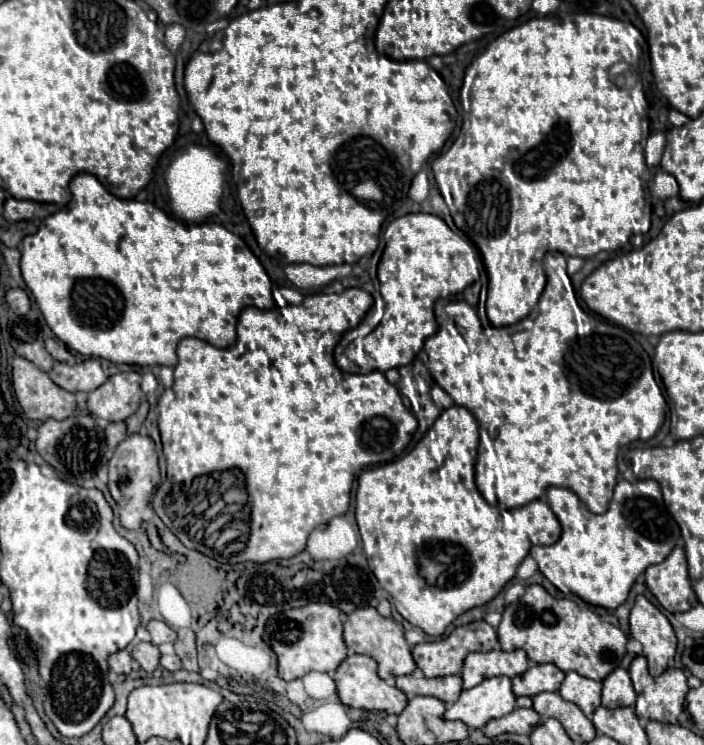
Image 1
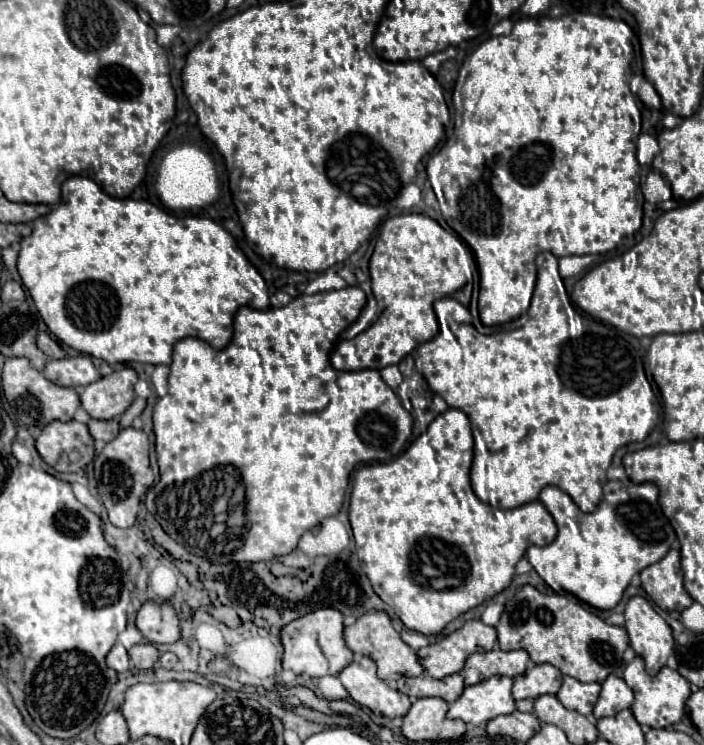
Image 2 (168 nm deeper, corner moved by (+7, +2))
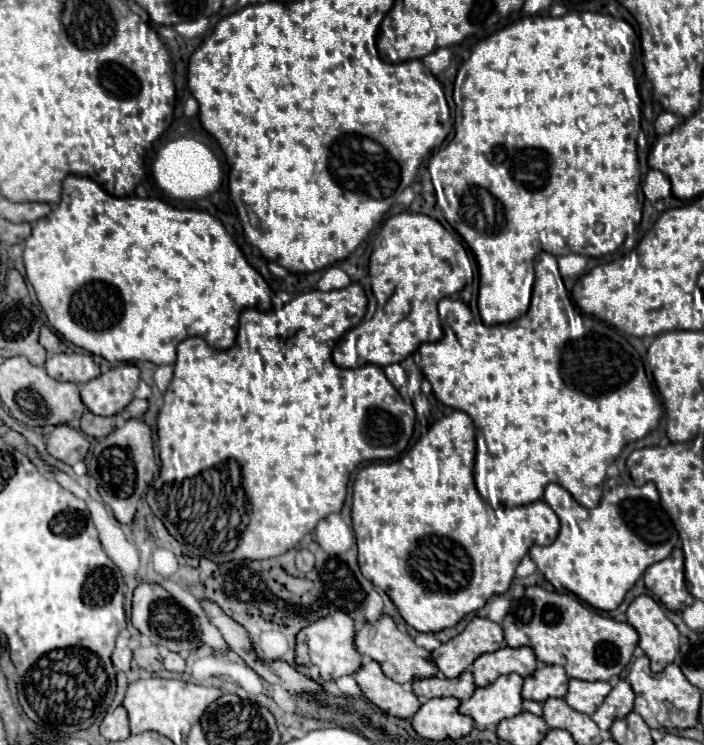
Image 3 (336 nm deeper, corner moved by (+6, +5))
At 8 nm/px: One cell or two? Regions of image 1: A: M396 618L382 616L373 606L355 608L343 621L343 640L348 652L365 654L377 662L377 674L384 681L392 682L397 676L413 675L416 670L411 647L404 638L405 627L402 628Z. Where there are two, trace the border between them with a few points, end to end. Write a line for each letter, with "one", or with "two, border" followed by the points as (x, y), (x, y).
A: one

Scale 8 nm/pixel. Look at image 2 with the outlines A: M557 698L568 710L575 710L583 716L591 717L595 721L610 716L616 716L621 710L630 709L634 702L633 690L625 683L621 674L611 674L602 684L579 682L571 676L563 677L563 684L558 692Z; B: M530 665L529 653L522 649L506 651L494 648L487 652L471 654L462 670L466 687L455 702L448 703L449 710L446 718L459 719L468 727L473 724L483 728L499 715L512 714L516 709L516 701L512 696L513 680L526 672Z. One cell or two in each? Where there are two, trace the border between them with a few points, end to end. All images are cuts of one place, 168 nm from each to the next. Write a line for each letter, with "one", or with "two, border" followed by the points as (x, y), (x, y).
A: two, border (601, 684), (596, 700), (591, 716)
B: two, border (513, 679), (510, 676), (497, 674), (466, 687)

